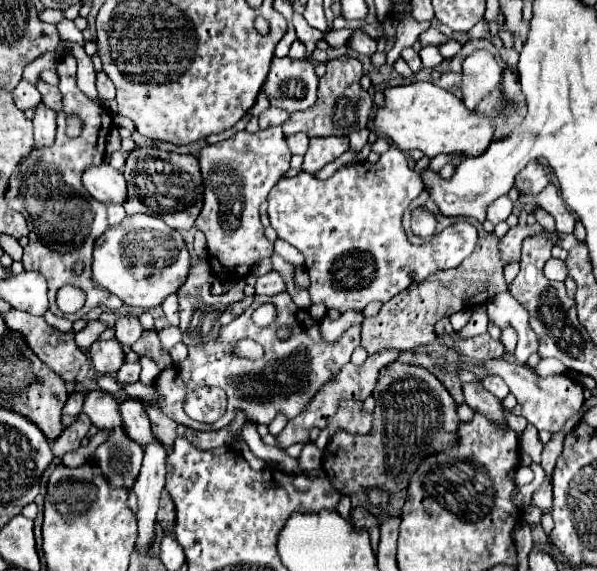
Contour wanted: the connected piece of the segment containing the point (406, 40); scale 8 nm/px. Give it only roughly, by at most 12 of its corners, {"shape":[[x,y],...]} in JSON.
{"shape":[[412,16],[399,21],[396,42],[387,54],[393,63],[431,26]]}

